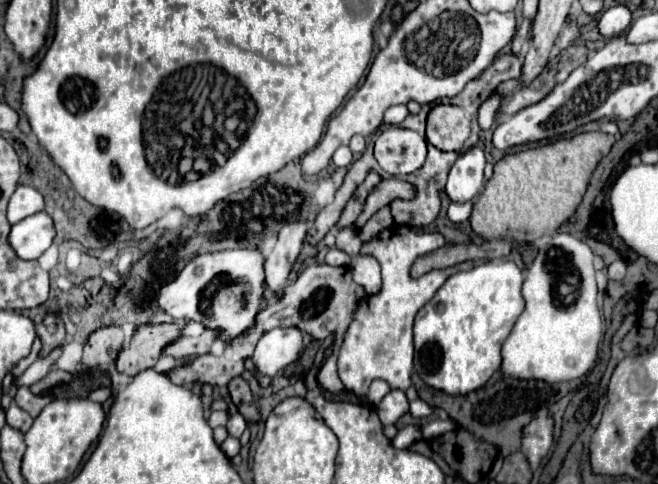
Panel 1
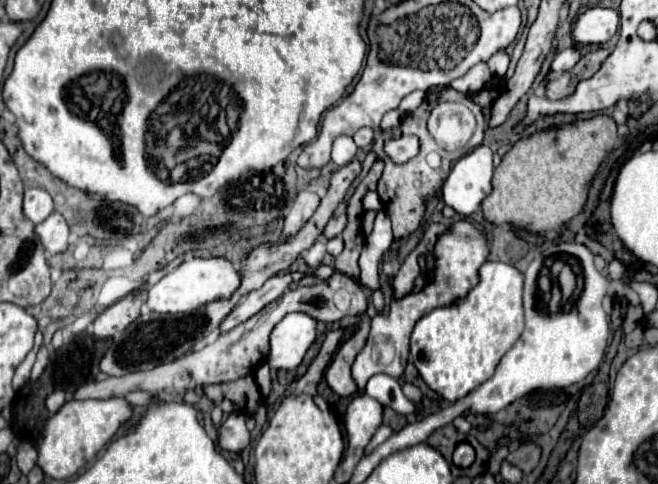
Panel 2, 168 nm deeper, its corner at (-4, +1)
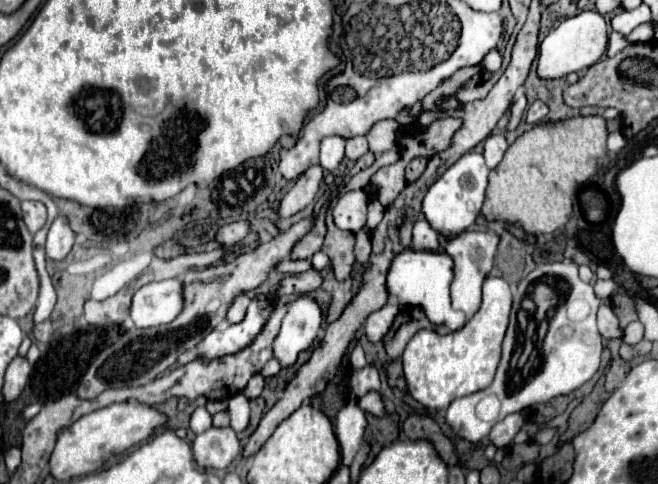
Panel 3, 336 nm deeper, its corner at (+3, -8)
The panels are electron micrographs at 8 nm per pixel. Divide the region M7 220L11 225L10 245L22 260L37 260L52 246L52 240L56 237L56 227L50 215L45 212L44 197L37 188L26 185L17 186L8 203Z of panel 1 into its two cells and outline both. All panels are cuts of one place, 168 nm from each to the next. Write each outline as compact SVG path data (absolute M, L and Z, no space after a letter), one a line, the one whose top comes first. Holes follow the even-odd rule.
M26 185L17 186L7 207L7 220L14 225L28 216L45 211L43 194L37 188Z
M43 211L11 225L9 241L19 258L37 260L52 246L55 237L54 221Z

